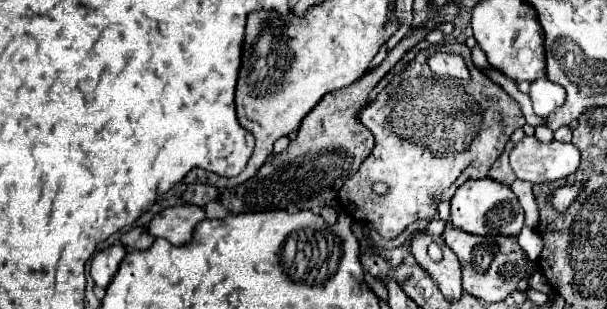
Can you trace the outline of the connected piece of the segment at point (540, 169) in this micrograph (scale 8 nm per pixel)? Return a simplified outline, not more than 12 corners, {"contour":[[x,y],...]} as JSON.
{"contour":[[524,137],[510,151],[516,177],[546,183],[572,175],[572,143]]}

